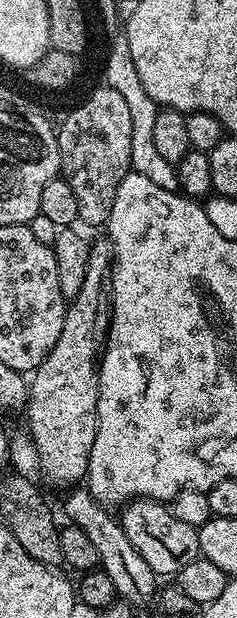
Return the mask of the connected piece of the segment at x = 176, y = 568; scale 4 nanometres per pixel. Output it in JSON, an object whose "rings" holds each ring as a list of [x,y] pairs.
{"rings":[[[131,500],[122,508],[119,520],[126,537],[156,576],[176,576],[185,565],[200,556],[198,528],[175,517],[170,506],[160,500]]]}

